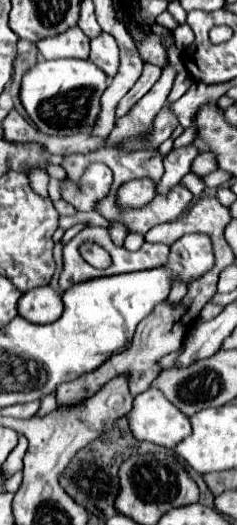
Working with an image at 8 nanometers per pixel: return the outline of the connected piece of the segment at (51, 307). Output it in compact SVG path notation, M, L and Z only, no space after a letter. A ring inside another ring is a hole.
M41 286L35 290L29 290L21 296L17 304L17 312L21 318L33 324L49 324L55 322L63 312L61 294L53 290L51 286Z

